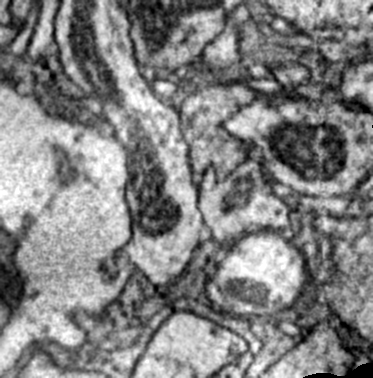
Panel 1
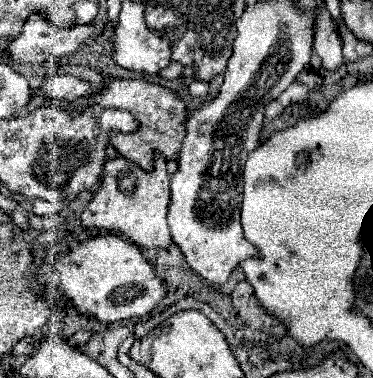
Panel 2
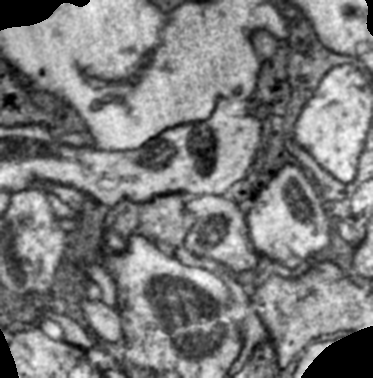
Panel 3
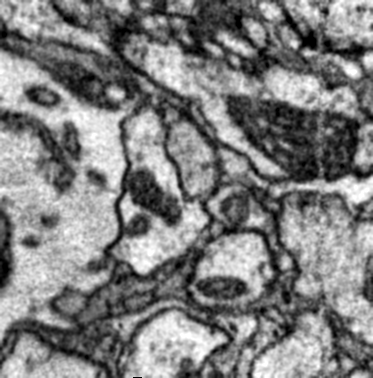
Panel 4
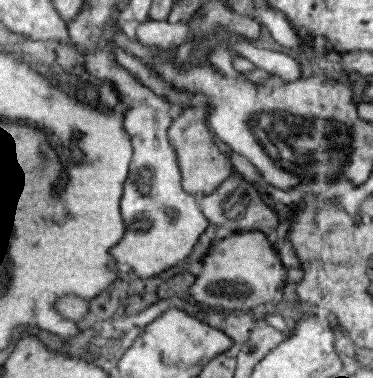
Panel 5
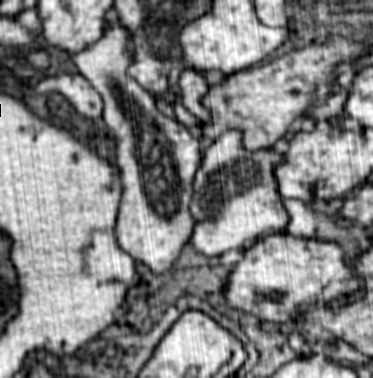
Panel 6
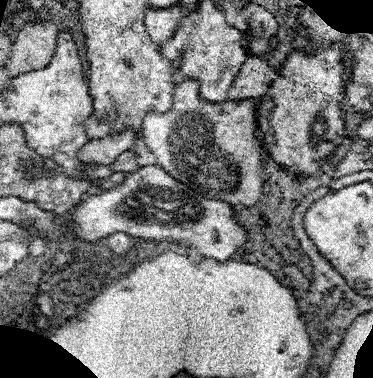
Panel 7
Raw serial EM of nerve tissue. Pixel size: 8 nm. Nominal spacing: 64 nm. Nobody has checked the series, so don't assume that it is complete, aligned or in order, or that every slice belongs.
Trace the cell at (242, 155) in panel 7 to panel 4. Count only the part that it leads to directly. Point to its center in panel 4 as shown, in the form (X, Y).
(234, 205)

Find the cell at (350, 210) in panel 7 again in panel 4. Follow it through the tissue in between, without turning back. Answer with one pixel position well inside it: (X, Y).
(171, 345)

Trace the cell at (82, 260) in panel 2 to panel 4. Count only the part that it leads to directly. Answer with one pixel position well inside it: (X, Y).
(236, 269)

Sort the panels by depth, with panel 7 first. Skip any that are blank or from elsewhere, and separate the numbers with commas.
7, 6, 2, 1, 3, 5, 4

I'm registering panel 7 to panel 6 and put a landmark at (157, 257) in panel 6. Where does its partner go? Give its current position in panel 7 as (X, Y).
(242, 238)

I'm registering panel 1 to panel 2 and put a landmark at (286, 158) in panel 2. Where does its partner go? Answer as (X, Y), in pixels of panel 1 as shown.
(85, 162)

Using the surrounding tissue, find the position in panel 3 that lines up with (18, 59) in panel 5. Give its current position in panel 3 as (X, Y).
(7, 73)

